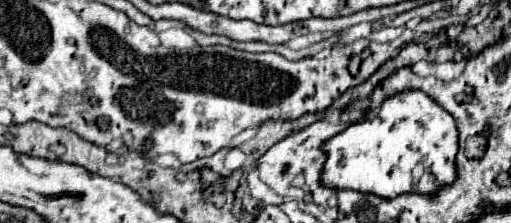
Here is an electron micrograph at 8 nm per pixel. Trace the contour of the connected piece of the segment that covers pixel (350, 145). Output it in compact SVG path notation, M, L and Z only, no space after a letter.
M422 90L388 96L376 116L348 124L322 144L326 162L320 184L332 190L356 190L378 198L396 194L436 194L456 180L458 126L456 120Z

